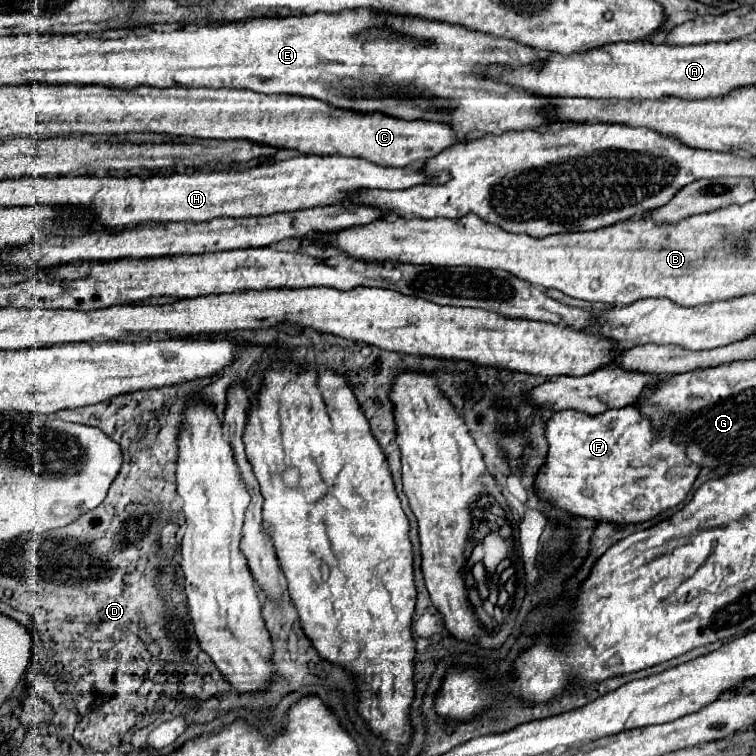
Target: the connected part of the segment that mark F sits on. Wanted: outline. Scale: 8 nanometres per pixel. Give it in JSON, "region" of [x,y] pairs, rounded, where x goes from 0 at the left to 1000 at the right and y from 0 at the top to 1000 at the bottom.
{"region":[[[837,537],[803,542],[792,550],[776,550],[761,542],[734,545],[721,563],[721,582],[726,595],[721,614],[708,630],[710,656],[755,683],[782,685],[787,690],[827,696],[864,688],[874,677],[903,664],[925,627],[925,616],[909,608],[906,593],[880,579],[866,582],[858,556],[853,556]]]}

